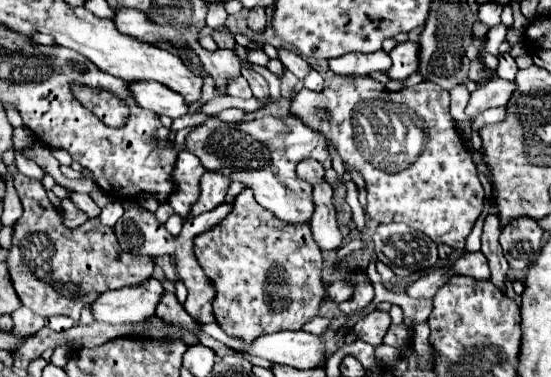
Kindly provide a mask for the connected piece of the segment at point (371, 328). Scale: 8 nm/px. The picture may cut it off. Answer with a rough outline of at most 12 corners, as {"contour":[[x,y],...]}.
{"contour":[[373,310],[353,328],[339,328],[335,342],[345,332],[353,332],[359,340],[379,346],[389,324],[387,312]]}

